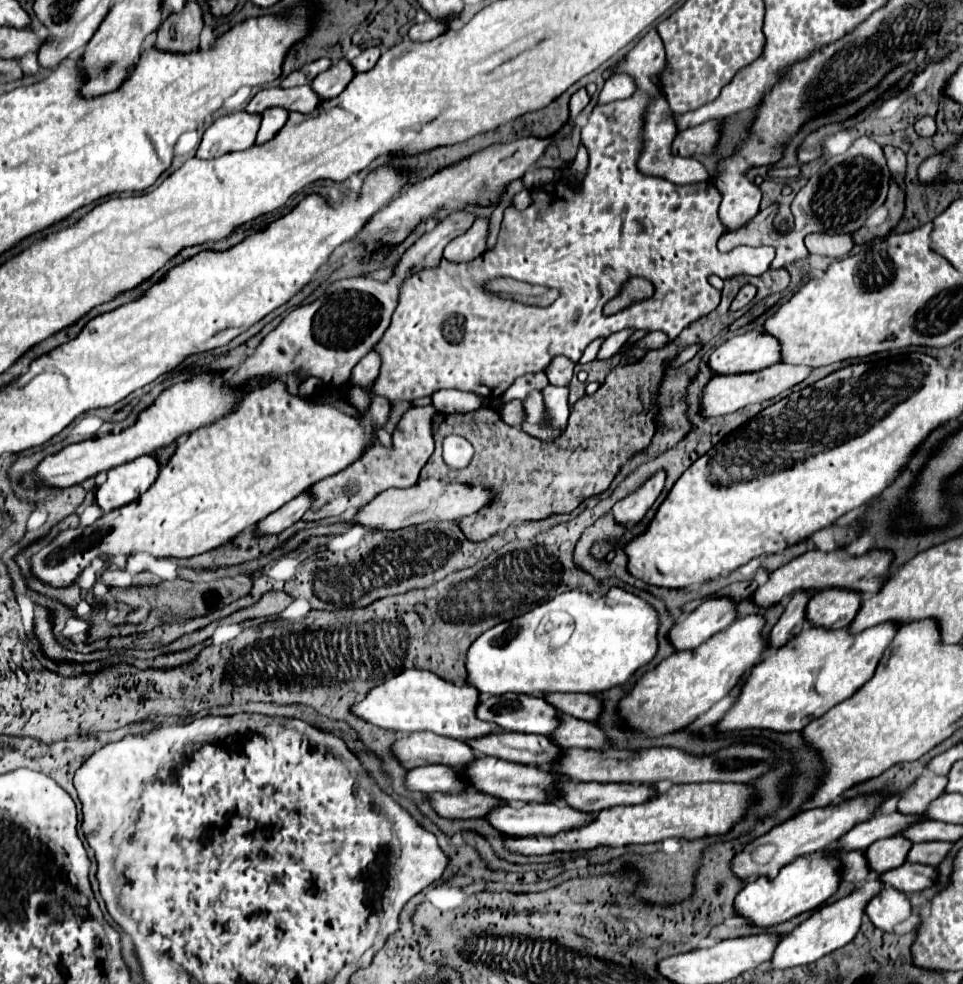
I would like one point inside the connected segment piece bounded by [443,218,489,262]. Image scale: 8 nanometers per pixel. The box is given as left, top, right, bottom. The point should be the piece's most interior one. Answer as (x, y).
(472, 244)

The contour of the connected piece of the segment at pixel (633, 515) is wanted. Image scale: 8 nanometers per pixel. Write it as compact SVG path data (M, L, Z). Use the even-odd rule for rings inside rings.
M659 470L651 478L647 478L639 488L635 488L627 498L619 500L613 506L615 520L619 524L639 522L647 514L651 504L657 500L657 496L661 494L663 484L665 484L665 470Z

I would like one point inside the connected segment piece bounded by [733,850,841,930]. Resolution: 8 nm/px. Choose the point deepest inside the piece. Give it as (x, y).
(803, 885)

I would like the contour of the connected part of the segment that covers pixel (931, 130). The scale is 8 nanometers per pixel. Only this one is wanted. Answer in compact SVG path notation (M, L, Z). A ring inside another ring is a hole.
M925 116L925 118L917 120L915 130L917 130L917 134L919 134L919 136L923 136L923 138L931 138L931 136L935 134L937 126L935 126L935 120L933 120L931 116Z

